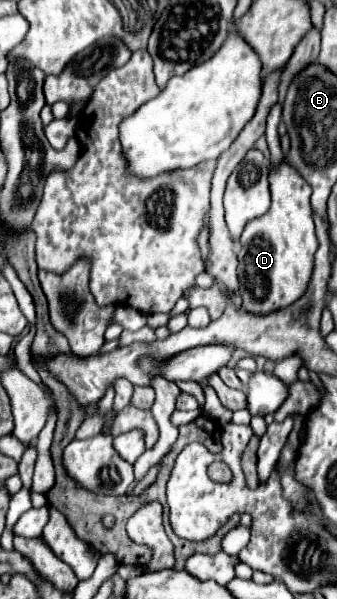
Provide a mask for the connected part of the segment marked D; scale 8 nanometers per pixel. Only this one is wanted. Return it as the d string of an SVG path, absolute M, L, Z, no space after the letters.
M286 159L280 165L270 167L270 193L272 193L272 207L262 217L252 219L240 237L240 253L238 253L238 279L240 279L240 297L242 307L252 313L270 313L274 309L292 305L304 291L310 281L312 265L314 265L314 253L318 247L316 235L314 235L314 219L312 219L312 207L310 207L310 185Z

